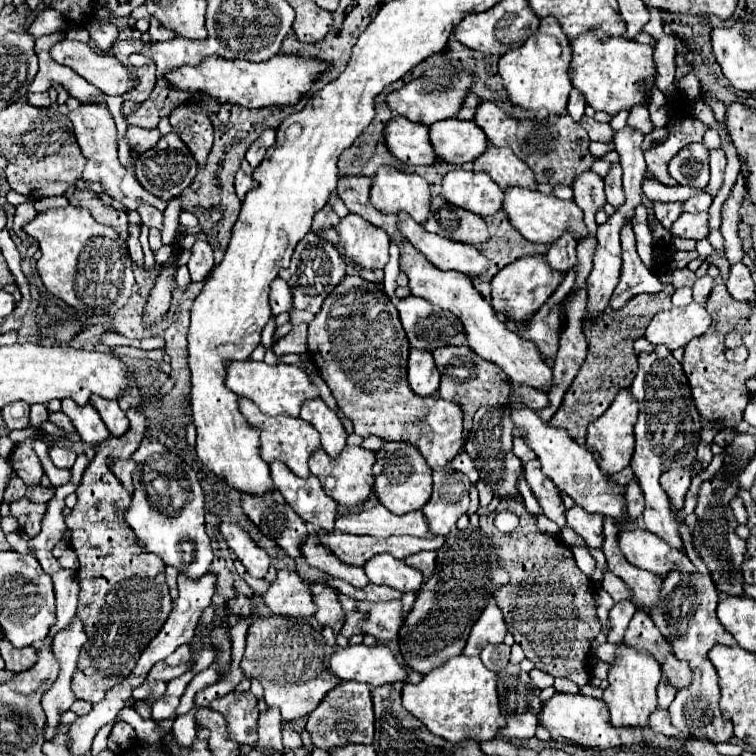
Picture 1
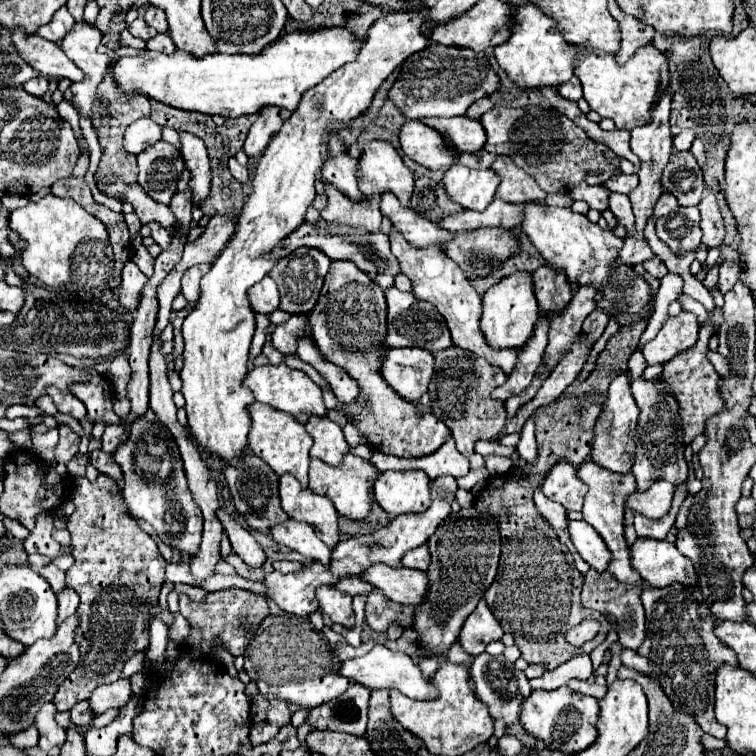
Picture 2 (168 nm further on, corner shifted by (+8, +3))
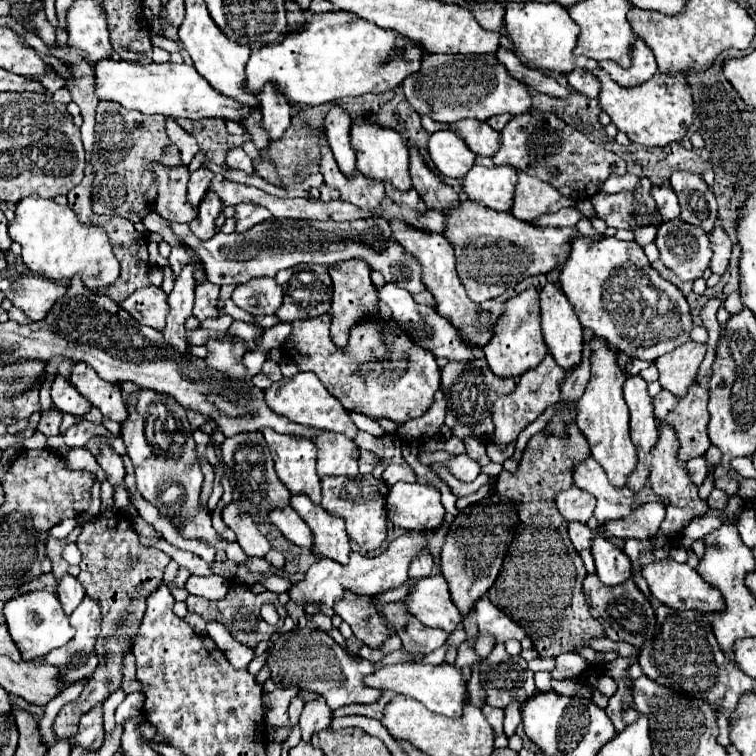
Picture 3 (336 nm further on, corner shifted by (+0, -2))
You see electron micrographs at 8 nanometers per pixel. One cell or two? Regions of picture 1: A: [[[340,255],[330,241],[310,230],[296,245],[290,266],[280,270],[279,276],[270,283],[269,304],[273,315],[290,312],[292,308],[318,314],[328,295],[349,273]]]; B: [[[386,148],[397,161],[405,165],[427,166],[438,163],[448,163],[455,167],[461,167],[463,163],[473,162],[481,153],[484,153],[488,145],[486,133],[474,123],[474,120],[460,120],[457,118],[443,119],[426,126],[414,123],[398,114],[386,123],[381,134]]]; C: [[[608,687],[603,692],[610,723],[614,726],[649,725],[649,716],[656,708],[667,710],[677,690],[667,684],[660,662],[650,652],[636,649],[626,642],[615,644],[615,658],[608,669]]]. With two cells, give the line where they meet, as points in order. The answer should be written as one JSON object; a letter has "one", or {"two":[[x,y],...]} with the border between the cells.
{"A":{"two":[[278,276],[289,286],[293,307]]},"B":{"two":[[429,126],[428,137],[435,161]]},"C":{"two":[[662,675],[656,687],[658,707]]}}

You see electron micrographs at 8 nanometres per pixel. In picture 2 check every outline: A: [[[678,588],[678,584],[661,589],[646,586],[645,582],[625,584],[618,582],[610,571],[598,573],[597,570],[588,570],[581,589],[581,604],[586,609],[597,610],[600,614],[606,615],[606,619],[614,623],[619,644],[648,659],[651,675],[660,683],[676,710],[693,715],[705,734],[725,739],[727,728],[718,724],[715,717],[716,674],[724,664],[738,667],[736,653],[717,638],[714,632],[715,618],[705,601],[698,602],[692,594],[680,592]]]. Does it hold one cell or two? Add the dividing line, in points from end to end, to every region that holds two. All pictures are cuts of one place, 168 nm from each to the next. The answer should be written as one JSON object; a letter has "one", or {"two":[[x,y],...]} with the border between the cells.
{"A":{"two":[[646,586],[640,595],[644,611],[645,634],[643,642],[636,650]]}}

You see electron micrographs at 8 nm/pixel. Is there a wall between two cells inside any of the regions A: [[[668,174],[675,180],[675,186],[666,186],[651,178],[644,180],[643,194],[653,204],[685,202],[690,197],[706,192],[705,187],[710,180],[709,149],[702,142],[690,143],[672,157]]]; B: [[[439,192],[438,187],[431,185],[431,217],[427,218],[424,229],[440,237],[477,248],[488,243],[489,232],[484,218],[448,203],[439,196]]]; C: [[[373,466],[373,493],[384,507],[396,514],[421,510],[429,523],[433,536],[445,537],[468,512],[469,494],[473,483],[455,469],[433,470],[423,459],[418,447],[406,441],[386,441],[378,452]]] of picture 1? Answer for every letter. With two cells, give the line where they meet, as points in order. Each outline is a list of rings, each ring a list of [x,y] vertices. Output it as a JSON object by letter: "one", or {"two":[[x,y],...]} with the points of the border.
{"A":{"two":[[676,184],[690,185],[704,188]]},"B":"one","C":{"two":[[433,470],[431,472],[432,492],[429,499],[421,507],[421,510]]}}

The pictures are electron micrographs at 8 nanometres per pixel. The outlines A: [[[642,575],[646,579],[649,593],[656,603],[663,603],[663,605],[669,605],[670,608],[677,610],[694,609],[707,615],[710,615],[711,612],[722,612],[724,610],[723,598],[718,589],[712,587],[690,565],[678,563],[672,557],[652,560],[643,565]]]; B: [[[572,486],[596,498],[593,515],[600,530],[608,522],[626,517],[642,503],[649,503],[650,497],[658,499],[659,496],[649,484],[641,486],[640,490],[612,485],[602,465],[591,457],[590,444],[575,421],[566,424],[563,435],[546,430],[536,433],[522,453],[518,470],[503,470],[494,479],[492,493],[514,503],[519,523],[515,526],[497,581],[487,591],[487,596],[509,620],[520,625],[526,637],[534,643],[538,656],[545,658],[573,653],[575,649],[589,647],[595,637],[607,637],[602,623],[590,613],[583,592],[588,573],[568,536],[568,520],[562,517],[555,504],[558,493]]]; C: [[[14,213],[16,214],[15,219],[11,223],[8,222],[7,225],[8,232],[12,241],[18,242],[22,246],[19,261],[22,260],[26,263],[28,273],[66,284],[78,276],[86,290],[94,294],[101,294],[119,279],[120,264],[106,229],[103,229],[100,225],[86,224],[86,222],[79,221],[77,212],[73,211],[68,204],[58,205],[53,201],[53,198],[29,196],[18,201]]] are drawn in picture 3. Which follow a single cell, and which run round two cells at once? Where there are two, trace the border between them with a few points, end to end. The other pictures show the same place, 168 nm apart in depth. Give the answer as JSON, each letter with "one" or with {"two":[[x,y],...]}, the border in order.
{"A":"one","B":{"two":[[590,456],[573,467],[573,485]]},"C":"one"}

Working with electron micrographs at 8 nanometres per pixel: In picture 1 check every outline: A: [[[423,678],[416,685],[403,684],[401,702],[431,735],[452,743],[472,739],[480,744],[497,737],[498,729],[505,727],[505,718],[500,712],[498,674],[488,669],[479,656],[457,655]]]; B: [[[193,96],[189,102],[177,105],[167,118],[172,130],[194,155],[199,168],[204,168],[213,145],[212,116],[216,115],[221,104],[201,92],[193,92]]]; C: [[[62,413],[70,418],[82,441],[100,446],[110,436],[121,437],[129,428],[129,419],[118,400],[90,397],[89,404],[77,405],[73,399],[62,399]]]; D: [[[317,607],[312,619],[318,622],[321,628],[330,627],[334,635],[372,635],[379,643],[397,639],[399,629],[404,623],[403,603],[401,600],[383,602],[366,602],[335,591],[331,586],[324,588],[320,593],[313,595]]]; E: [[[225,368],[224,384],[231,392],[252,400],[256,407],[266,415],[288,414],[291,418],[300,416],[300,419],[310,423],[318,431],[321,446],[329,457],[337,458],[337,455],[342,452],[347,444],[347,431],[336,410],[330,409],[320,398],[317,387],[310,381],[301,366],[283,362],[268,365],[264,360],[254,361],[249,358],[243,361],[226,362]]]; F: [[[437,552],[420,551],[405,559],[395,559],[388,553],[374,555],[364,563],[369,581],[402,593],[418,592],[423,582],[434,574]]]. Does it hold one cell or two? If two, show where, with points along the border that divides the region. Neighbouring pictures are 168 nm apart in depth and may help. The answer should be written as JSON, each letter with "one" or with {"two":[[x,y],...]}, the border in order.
{"A":"one","B":"one","C":{"two":[[89,404],[99,414],[111,435]]},"D":{"two":[[337,592],[337,600],[344,614],[343,623],[339,630],[340,633]]},"E":{"two":[[318,396],[308,398],[300,406],[299,415]]},"F":{"two":[[403,561],[413,566],[422,575],[424,580]]}}

